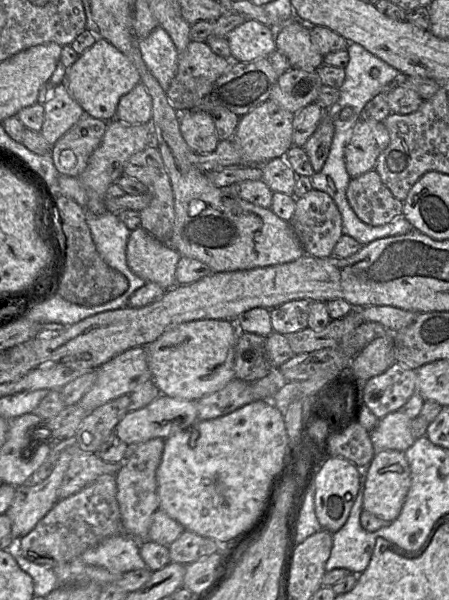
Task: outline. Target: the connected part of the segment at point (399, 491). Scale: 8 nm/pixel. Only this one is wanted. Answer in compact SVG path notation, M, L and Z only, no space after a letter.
M397 450L376 452L365 473L363 509L385 521L394 521L401 512L410 484L410 467L405 452Z

